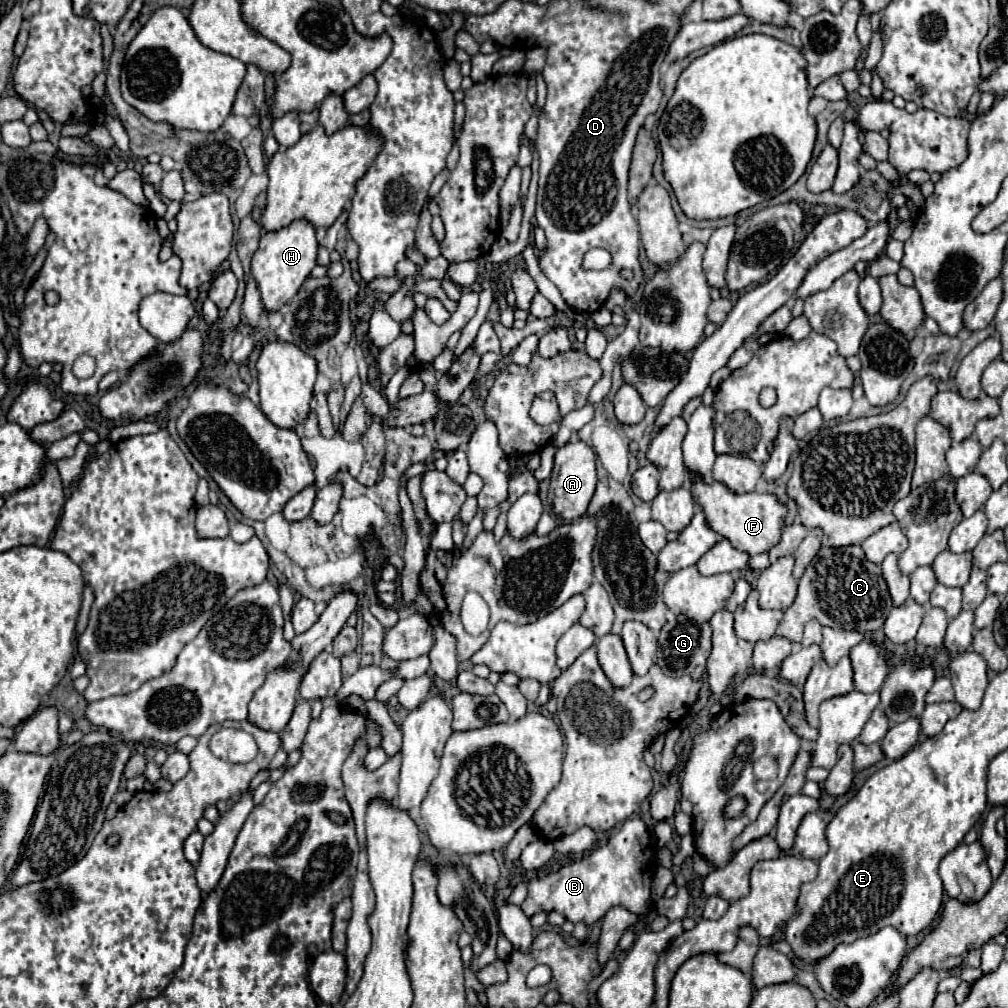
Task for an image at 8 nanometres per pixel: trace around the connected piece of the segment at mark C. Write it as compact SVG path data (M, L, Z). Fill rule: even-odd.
M860 545L822 547L800 577L796 601L784 611L784 619L778 625L776 635L798 643L802 639L802 629L810 619L818 619L820 625L832 629L874 633L882 629L892 607L894 605L888 593L888 585L882 577L882 567L870 563Z

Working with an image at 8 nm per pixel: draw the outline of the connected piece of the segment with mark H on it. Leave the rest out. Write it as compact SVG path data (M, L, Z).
M298 219L280 231L264 233L260 237L260 247L252 257L252 279L260 289L266 311L280 311L298 293L300 285L316 267L316 251L316 231L312 223L304 219Z

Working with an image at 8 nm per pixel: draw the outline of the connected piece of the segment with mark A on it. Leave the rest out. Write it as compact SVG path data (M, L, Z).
M582 441L566 443L564 447L560 447L556 451L548 499L552 501L552 509L560 519L574 521L586 513L586 507L588 507L588 503L594 495L594 487L596 487L596 463L594 461L596 461L594 451Z

